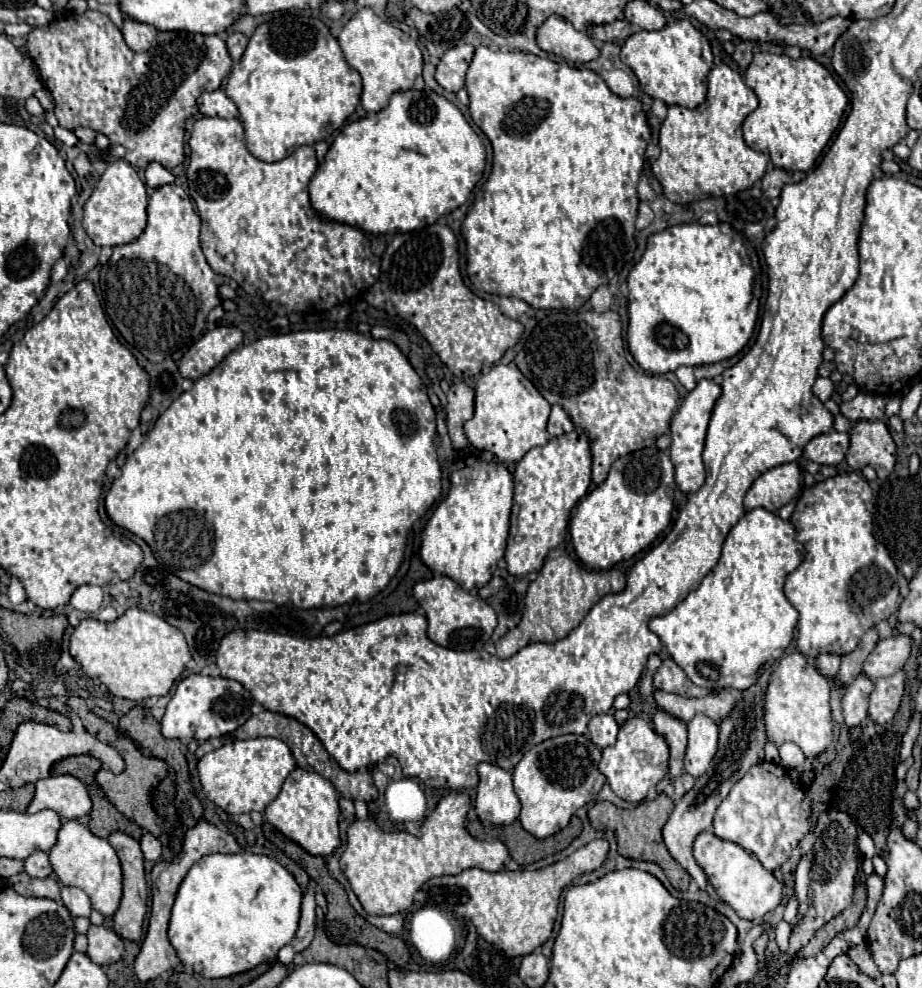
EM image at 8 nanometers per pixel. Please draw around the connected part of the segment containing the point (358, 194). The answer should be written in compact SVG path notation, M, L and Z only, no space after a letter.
M431 89L399 91L379 113L345 125L331 143L323 165L309 185L311 205L325 221L337 221L361 231L405 233L427 227L463 205L485 171L485 147L463 113Z

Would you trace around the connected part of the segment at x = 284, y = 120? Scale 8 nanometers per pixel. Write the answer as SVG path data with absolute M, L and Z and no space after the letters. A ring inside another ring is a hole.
M285 13L257 27L241 61L233 65L229 73L225 93L239 109L247 149L257 159L273 163L291 155L299 145L313 147L317 141L327 139L340 129L359 103L361 75L347 65L337 39L329 33L321 19L301 13Z

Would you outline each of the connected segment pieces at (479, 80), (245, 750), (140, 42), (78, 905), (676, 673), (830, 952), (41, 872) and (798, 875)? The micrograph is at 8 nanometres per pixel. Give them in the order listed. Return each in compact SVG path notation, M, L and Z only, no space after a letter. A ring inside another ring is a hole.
M477 47L475 49L475 55L473 55L473 61L469 65L469 71L467 71L467 79L465 79L465 89L469 93L469 113L471 113L471 119L475 121L475 125L487 135L487 139L491 141L493 145L493 169L491 169L491 175L487 179L487 183L481 187L481 191L475 195L475 203L473 203L473 209L467 213L465 221L463 221L463 237L465 237L465 253L467 253L467 277L471 279L471 283L481 289L481 291L487 291L487 293L495 293L495 295L507 295L507 297L517 297L517 299L523 299L525 303L529 303L531 307L535 309L579 309L589 297L591 293L599 287L599 285L605 285L609 283L621 269L625 263L629 263L633 259L633 253L637 249L637 241L635 241L635 219L637 219L637 205L639 205L639 197L637 197L637 181L639 181L639 175L641 175L641 169L643 169L643 155L645 155L645 149L647 149L647 143L651 139L651 131L649 131L649 125L647 125L647 117L641 109L641 103L633 97L629 99L623 99L619 95L615 95L607 85L605 81L591 69L577 69L577 67L569 67L567 63L555 63L547 57L539 57L539 55L533 55L533 53L523 53L523 51L495 51L491 47Z
M257 737L247 741L237 739L211 753L205 753L197 763L199 781L205 795L231 815L263 811L279 795L285 777L293 769L295 759L289 747L275 737Z
M125 19L125 23L123 23L123 37L125 37L127 45L135 53L143 53L155 41L157 29L153 25L147 25L147 23L137 23L137 21Z
M61 887L61 899L63 899L63 905L71 911L73 917L89 917L91 913L91 903L89 903L89 897L77 889L77 887Z
M663 657L661 667L653 675L653 687L667 693L677 693L681 697L703 697L707 693L713 693L709 689L699 689L697 685L689 683L687 675L673 663L671 657Z
M837 935L837 937L835 937L835 939L825 947L825 951L823 951L823 953L825 953L829 959L835 959L837 955L847 953L847 951L849 951L849 943L847 943L843 937L839 937L839 935Z
M35 851L31 857L25 859L25 873L29 877L49 877L51 871L53 869L45 851Z
M803 855L797 863L795 869L795 891L799 895L799 915L797 921L805 915L807 911L807 893L809 893L809 867L811 867L811 855Z

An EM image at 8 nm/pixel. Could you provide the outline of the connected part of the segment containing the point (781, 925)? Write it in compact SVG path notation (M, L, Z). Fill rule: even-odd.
M781 919L781 921L777 923L777 927L775 927L777 943L779 943L779 949L781 949L783 953L785 953L785 951L787 951L787 947L789 947L789 943L787 943L789 939L787 939L787 937L789 937L791 929L793 929L793 925L791 925L791 923L787 923L787 921L783 921L783 919Z

